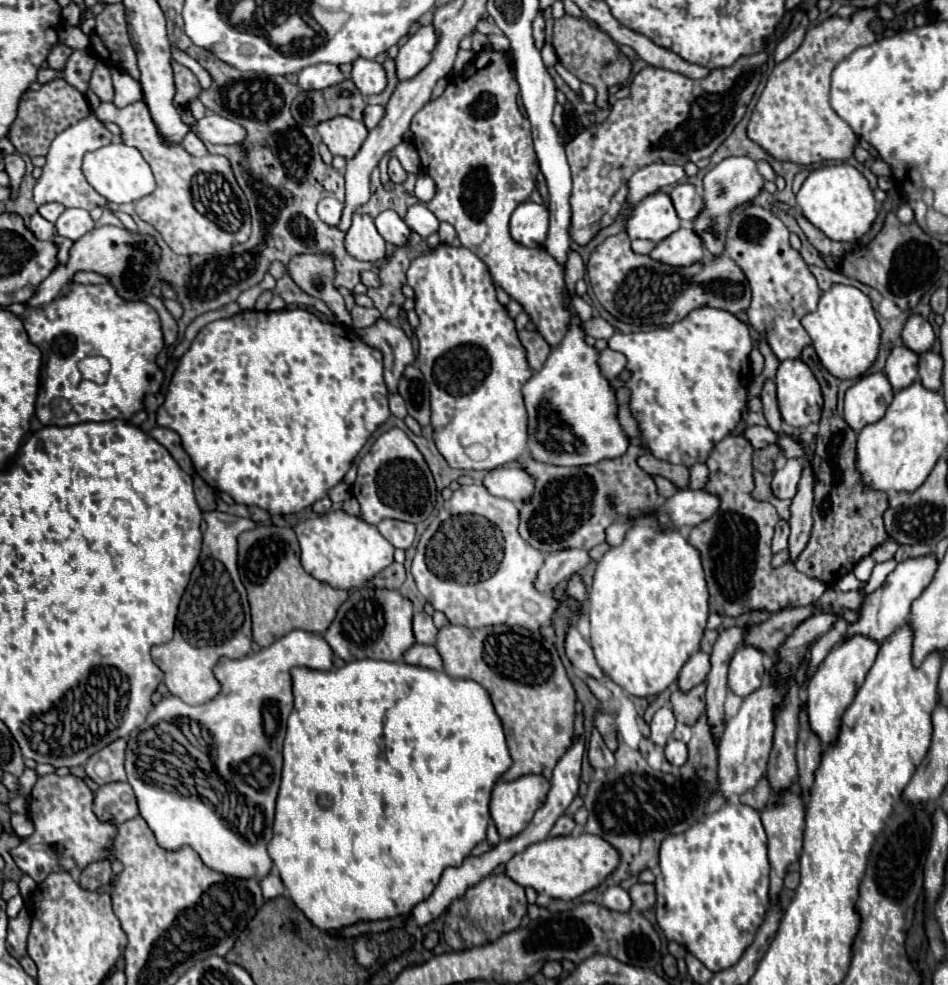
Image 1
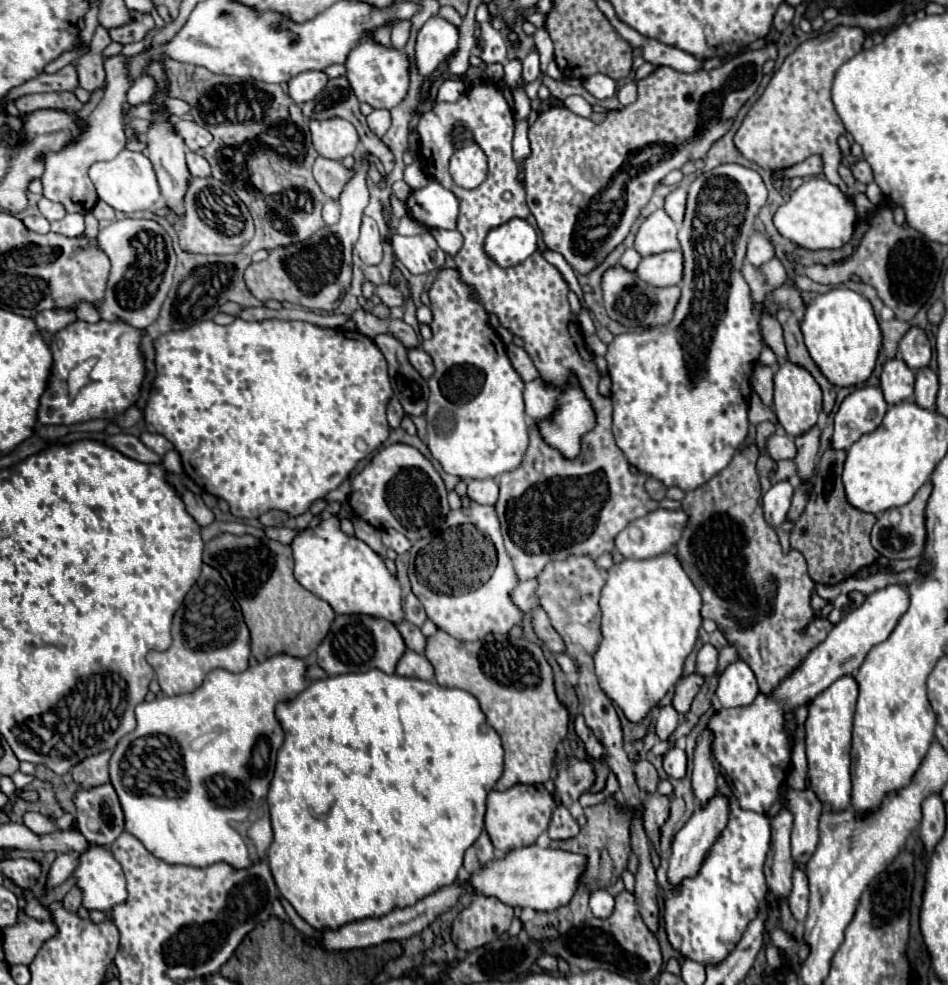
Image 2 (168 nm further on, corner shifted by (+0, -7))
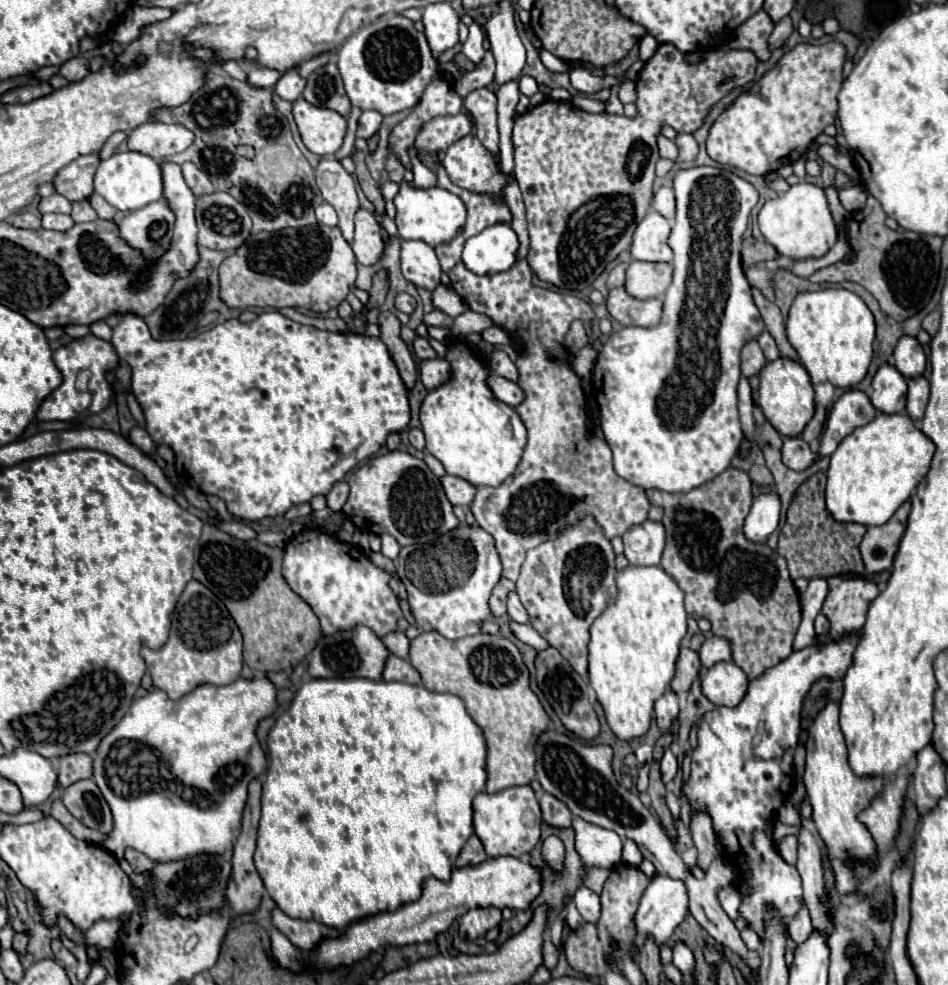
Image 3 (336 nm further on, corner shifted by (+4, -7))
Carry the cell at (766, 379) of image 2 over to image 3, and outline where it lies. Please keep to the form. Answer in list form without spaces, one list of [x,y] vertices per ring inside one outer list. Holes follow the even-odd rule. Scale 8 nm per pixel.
[[[747,341],[741,349],[741,371],[745,377],[751,377],[755,373],[759,373],[759,369],[765,365],[765,355],[759,347],[757,341]]]

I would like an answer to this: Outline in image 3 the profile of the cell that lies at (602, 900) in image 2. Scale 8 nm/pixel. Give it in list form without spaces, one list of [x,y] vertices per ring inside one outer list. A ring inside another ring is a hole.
[[[579,887],[573,895],[573,903],[577,905],[581,917],[589,923],[595,923],[601,915],[601,903],[599,903],[599,895],[593,893],[587,887]]]

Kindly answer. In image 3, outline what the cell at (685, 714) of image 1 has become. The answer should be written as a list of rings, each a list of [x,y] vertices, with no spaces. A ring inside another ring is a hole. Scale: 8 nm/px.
[[[681,647],[681,653],[679,653],[677,665],[675,665],[675,675],[671,679],[671,689],[675,693],[689,691],[691,683],[699,675],[699,669],[701,669],[701,661],[699,661],[697,651],[693,651],[689,647]]]

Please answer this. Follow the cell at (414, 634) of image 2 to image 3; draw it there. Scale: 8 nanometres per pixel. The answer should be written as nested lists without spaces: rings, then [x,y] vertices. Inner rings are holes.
[[[395,631],[395,633],[385,635],[381,641],[389,649],[389,653],[393,653],[393,655],[397,655],[401,659],[407,659],[407,655],[409,655],[409,639],[405,637],[405,633]]]

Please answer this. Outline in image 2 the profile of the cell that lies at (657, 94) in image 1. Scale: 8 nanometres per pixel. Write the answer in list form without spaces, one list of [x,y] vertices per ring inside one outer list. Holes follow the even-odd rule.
[[[773,43],[759,51],[745,51],[711,71],[679,73],[671,67],[659,67],[649,77],[637,81],[639,97],[633,105],[609,111],[599,125],[571,113],[567,107],[551,107],[539,113],[535,125],[529,127],[531,157],[523,169],[527,205],[537,219],[545,245],[559,251],[577,273],[595,269],[627,237],[661,177],[673,169],[681,169],[687,161],[705,159],[713,143],[731,129],[743,103],[757,91],[763,79],[761,67],[767,59],[777,59],[777,47]]]

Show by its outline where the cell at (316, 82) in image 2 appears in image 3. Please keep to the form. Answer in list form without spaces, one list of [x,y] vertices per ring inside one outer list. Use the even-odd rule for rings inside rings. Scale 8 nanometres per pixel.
[[[287,71],[275,83],[275,93],[285,101],[297,101],[305,89],[305,79],[297,71]]]

